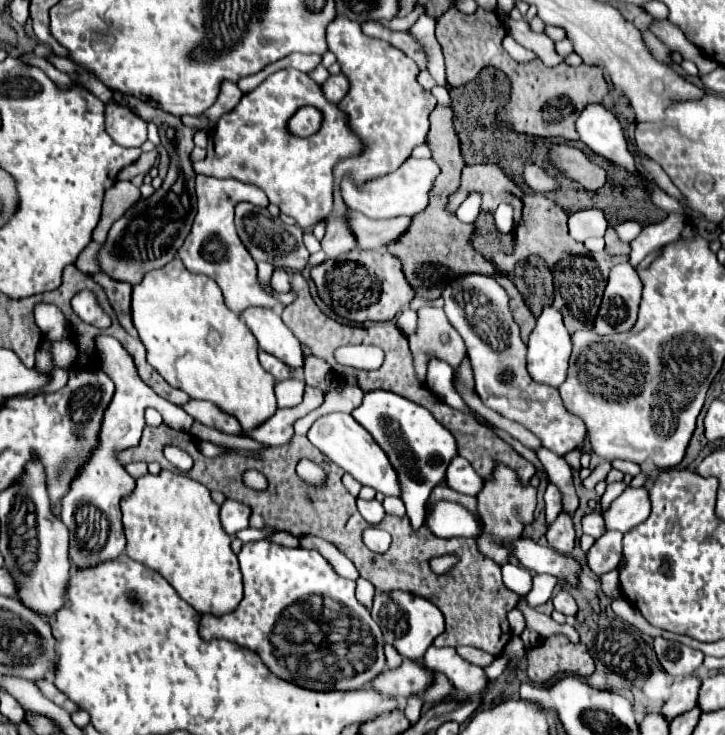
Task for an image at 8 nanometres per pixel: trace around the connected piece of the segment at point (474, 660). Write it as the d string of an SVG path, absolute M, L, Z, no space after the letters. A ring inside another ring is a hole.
M456 647L456 653L464 661L468 661L472 665L478 665L478 667L486 667L486 665L490 665L494 661L494 655L482 651L482 649L476 649L476 647Z

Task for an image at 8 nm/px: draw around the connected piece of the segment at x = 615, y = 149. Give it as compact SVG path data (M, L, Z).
M602 103L588 105L576 121L580 141L586 143L594 153L606 157L608 161L636 171L634 157L628 151L628 141L624 135L624 125L614 111Z

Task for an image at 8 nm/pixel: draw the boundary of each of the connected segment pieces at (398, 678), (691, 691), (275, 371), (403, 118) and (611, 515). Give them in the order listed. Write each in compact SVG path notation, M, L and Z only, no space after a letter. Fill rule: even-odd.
M404 661L398 669L390 669L378 675L370 687L378 693L386 693L392 697L410 697L414 693L422 693L432 681L432 671L424 669L416 661Z
M692 675L686 677L680 683L672 685L672 697L666 701L666 705L662 707L662 715L668 719L674 719L676 715L690 711L698 705L698 687L702 685L702 679Z
M260 351L258 355L260 355L262 367L264 367L268 373L272 373L272 375L276 377L276 381L284 381L284 379L288 379L288 377L302 377L302 371L290 371L290 367L286 367L286 365L284 365L278 357L274 357L274 355L270 355L270 353L266 353L266 351Z
M338 17L328 25L328 47L330 51L336 55L342 73L346 75L346 79L350 81L350 89L346 93L346 97L338 103L340 111L346 113L348 117L348 127L354 131L354 135L358 135L358 139L364 145L364 151L356 157L350 159L340 159L334 165L334 211L330 213L330 217L326 219L326 235L322 239L322 249L326 251L328 257L338 257L342 253L348 253L356 247L356 239L354 239L354 231L350 231L350 225L346 223L346 203L342 201L340 195L340 183L344 177L350 177L350 181L354 185L362 185L370 179L378 179L382 175L388 175L392 171L396 171L412 153L412 149L416 145L426 143L428 139L428 129L430 129L430 111L436 107L436 99L430 91L422 89L422 85L416 81L420 67L406 57L402 51L398 51L394 45L382 41L382 39L374 39L374 37L366 37L360 29L358 21L350 21L348 17Z
M626 489L612 505L602 513L608 531L632 531L650 515L648 489Z

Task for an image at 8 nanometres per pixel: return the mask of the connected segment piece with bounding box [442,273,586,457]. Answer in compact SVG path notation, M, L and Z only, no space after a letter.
M458 275L442 291L444 311L462 335L472 363L474 389L482 403L506 419L514 419L542 441L542 447L564 457L586 439L586 427L578 415L566 411L558 389L536 383L526 371L526 345L512 317L510 297L490 275Z

